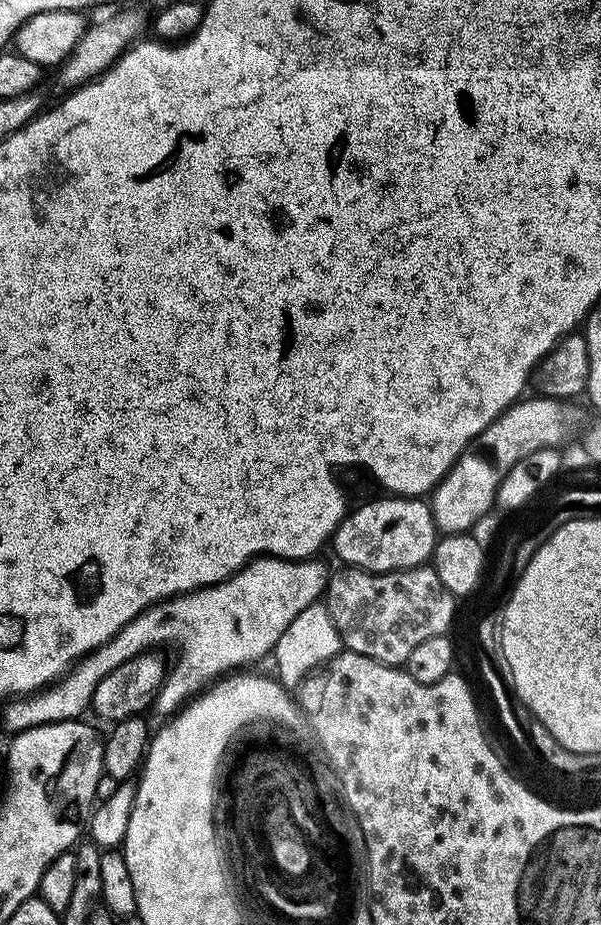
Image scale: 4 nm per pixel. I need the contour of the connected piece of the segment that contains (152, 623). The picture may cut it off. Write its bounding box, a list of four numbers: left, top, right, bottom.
[3,556,330,734]

